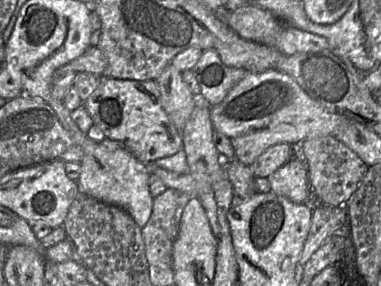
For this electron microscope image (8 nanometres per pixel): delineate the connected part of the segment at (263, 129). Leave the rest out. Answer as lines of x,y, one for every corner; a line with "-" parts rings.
276,69
248,72
221,103
210,107
210,117
214,131
230,139
234,159
248,167
274,145
288,143
300,146
310,138
333,136
340,126
352,121
326,109
311,98
291,76

